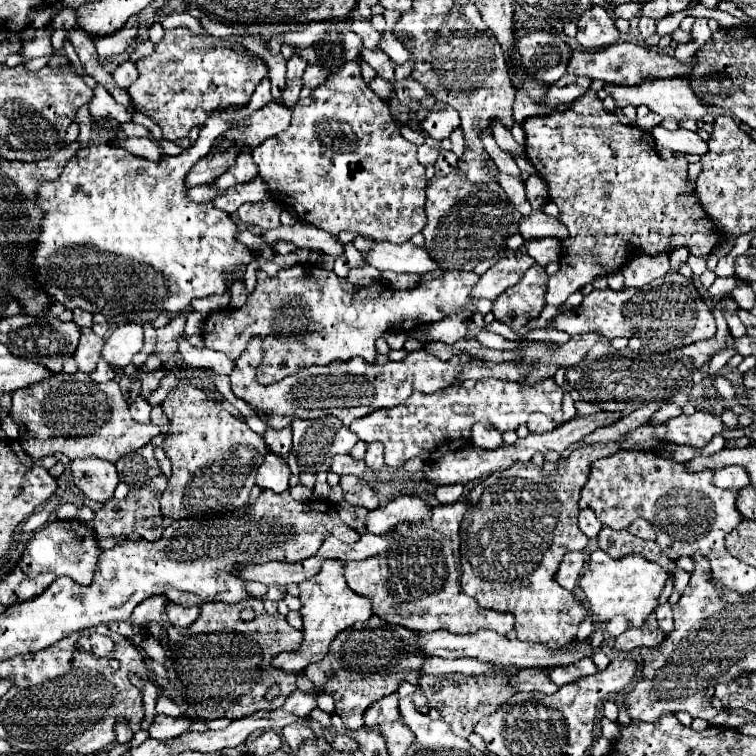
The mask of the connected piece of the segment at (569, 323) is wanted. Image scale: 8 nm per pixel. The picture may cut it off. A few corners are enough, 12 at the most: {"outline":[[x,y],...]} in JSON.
{"outline":[[694,283],[594,289],[558,307],[568,335],[638,337],[672,351],[716,335]]}

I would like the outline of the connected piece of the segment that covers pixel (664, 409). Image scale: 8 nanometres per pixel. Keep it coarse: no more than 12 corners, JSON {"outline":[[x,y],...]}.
{"outline":[[662,405],[654,415],[654,423],[664,423],[682,415],[678,405]]}

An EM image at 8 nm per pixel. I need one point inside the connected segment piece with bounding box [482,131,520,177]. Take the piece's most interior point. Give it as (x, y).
(505, 163)

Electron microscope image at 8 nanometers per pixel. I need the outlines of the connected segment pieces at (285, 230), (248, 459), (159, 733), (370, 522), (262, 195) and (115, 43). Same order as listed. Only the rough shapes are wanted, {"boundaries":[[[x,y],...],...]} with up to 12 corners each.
{"boundaries":[[[280,225],[262,239],[274,249],[276,241],[316,249],[338,257],[344,245],[334,235],[310,225]],[[170,389],[162,515],[242,509],[266,455],[242,419]],[[156,715],[150,737],[166,741],[186,733],[192,721]],[[404,495],[366,515],[366,529],[382,535],[402,521],[428,519],[432,507]],[[252,183],[230,187],[214,199],[214,205],[228,215],[240,205],[268,197],[266,183]],[[138,15],[118,35],[94,39],[102,59],[128,51],[138,37]]]}

